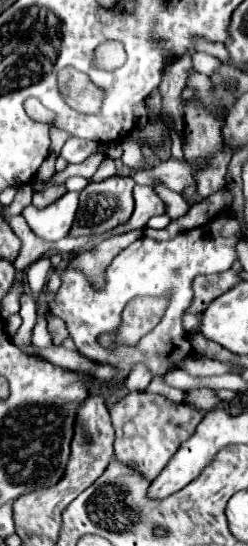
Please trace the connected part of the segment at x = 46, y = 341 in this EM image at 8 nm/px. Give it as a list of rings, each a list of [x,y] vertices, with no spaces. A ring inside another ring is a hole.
[[[40,316],[36,326],[34,326],[34,334],[32,334],[32,344],[36,348],[52,348],[54,342],[46,330],[46,316]]]

